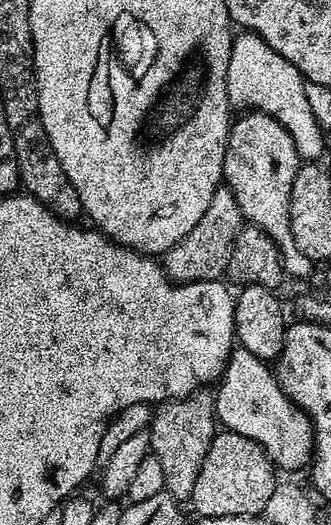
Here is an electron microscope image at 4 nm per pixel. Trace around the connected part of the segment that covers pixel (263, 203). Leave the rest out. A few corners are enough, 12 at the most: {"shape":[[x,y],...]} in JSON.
{"shape":[[244,111],[228,126],[223,184],[266,231],[289,278],[314,262],[290,235],[302,161],[286,127]]}

